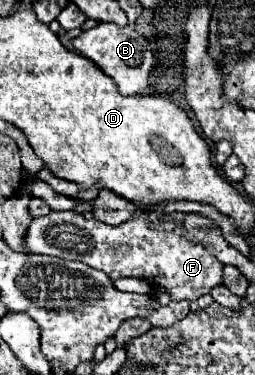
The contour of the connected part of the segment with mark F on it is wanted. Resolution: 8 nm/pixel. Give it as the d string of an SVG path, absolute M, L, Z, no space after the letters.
M71 210L69 212L51 212L47 216L33 220L33 224L29 226L27 236L25 236L25 246L33 254L49 254L49 256L57 256L63 260L79 260L91 268L105 270L105 274L111 280L131 276L131 278L139 278L139 280L149 282L149 286L161 284L167 288L167 294L171 296L171 300L177 300L177 302L181 302L181 300L193 302L199 296L209 294L213 286L221 284L223 264L207 248L183 238L181 230L171 230L171 232L155 230L149 224L151 224L151 220L147 214L139 214L133 220L127 220L125 224L119 224L119 226L109 226L109 224L103 224L99 220L93 220L93 218L87 220L81 214L71 212Z

